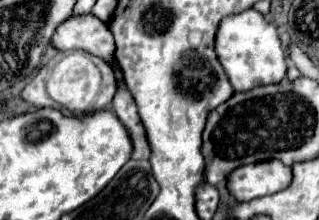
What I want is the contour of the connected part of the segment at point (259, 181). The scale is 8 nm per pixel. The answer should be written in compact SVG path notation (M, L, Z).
M276 160L240 166L228 176L228 190L238 202L276 194L280 190L286 190L290 184L292 184L290 166Z

